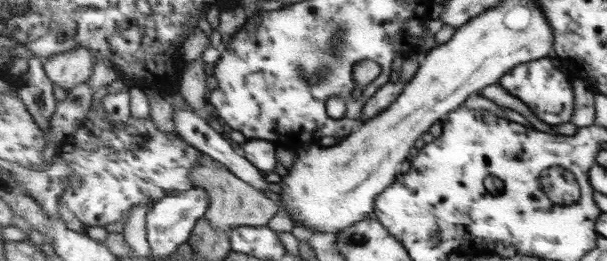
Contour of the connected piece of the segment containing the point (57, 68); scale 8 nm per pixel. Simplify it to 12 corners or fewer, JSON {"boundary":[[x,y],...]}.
{"boundary":[[84,47],[53,53],[48,77],[66,91],[88,82],[95,55]]}

